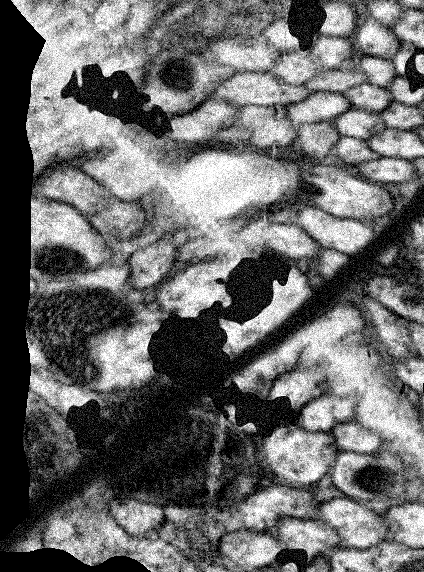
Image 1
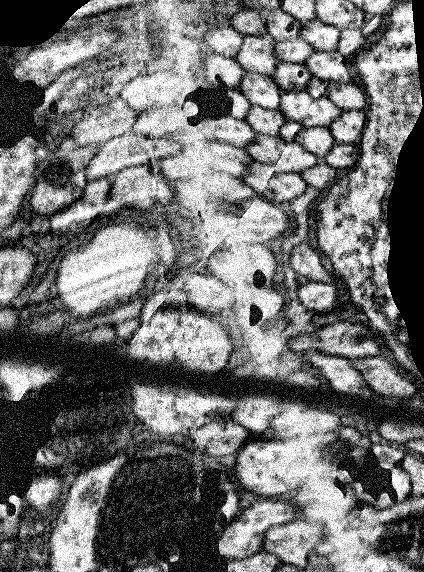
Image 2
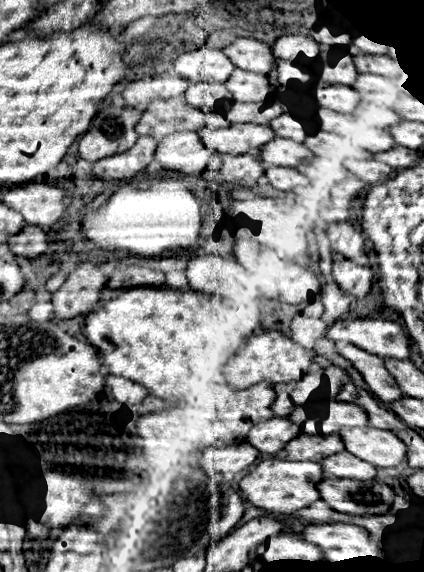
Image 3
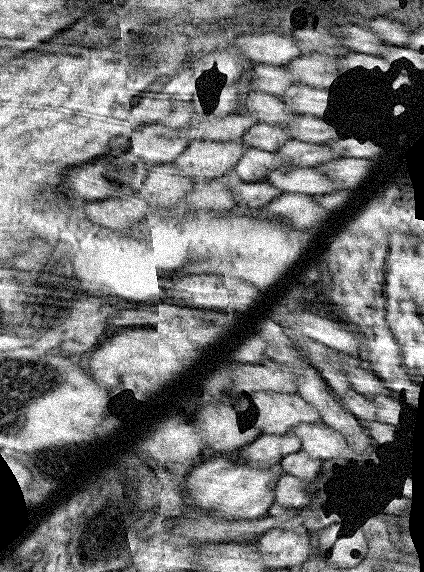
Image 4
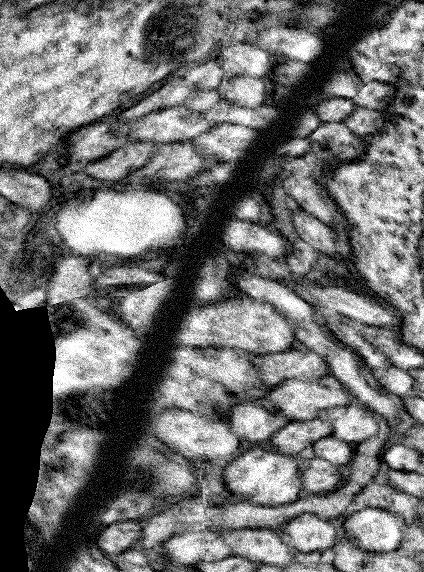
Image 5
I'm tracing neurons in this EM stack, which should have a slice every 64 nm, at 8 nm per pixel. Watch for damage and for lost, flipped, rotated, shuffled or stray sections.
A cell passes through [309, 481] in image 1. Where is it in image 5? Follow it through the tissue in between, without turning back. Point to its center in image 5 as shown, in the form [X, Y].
[264, 479]

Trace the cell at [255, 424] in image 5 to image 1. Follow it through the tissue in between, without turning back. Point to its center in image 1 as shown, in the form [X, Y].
[291, 391]

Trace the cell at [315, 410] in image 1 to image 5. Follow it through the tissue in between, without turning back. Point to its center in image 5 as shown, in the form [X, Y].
[293, 438]

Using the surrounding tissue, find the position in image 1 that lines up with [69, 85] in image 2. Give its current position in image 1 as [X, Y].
[214, 4]

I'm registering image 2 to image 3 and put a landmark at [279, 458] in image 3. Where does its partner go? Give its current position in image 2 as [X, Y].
[263, 442]

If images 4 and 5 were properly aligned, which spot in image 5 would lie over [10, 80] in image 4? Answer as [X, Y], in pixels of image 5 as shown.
[14, 42]

